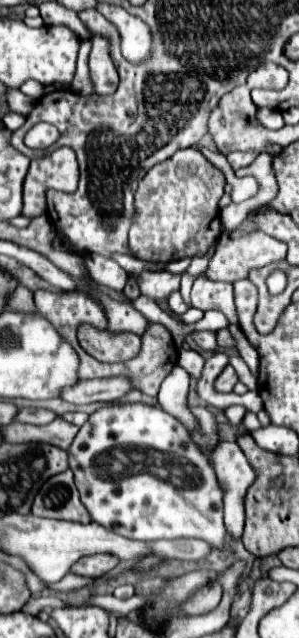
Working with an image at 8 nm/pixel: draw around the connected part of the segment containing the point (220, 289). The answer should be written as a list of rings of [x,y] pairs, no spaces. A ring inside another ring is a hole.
[[[198,276],[192,286],[192,306],[198,310],[220,310],[230,324],[236,324],[236,308],[232,284],[214,282],[206,276]]]

